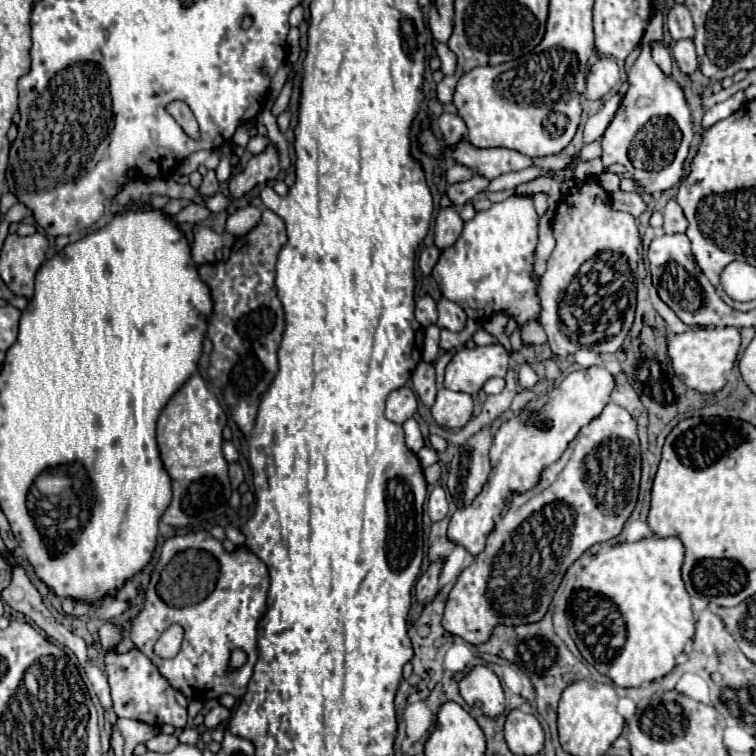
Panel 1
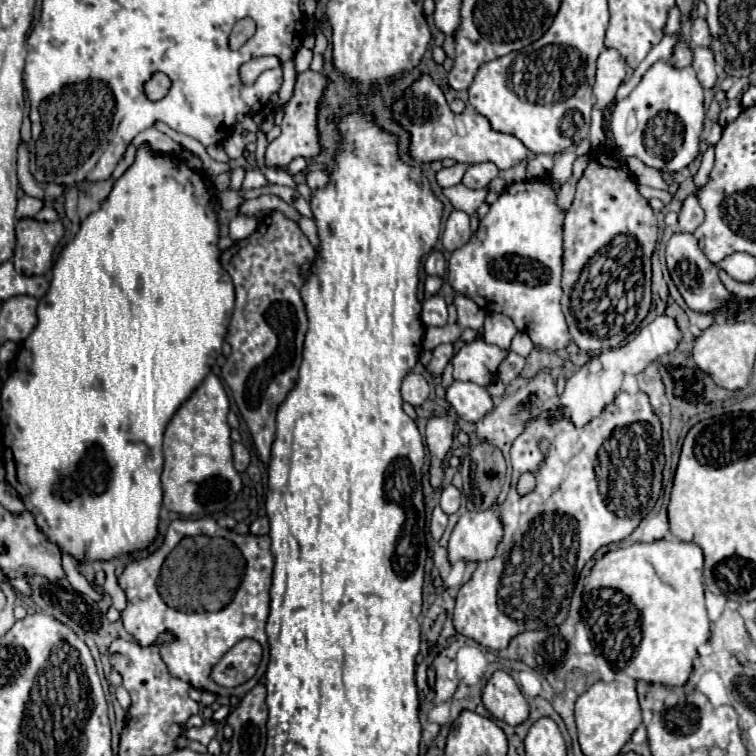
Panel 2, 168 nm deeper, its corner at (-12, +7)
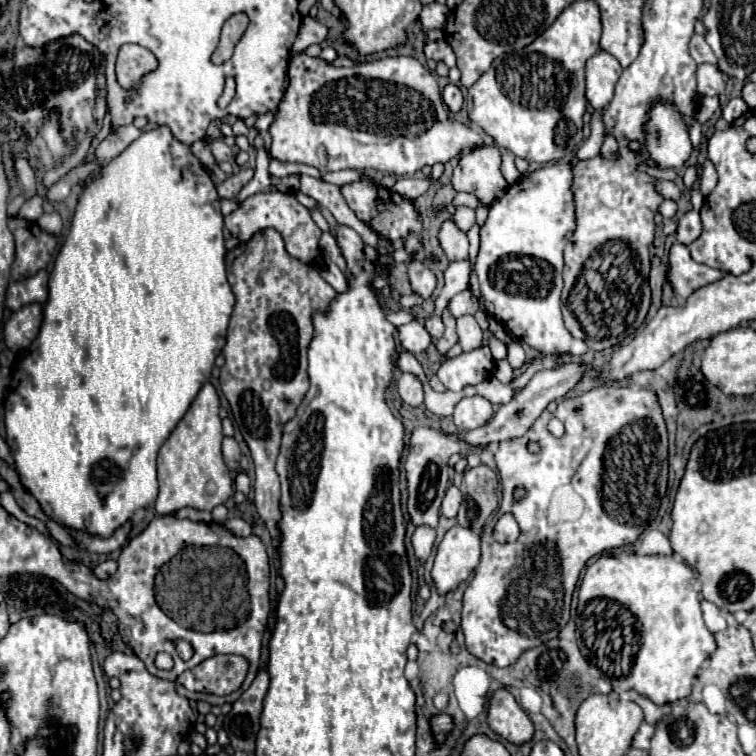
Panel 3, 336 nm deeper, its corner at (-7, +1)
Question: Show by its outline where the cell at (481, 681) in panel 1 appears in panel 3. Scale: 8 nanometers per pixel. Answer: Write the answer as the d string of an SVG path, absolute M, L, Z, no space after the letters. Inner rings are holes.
M499 688L491 694L487 722L495 734L513 744L523 744L533 738L533 722L507 688Z

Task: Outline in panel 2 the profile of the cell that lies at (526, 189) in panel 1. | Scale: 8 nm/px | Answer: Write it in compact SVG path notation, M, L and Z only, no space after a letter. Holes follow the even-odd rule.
M536 154L532 160L528 160L528 164L526 164L526 176L530 178L530 180L542 180L542 178L546 178L548 174L550 174L550 170L552 170L552 156L548 156L548 154Z

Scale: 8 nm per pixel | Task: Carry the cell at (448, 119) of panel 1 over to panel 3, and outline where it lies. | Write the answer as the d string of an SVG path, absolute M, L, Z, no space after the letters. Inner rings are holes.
M447 84L445 90L443 90L443 102L449 106L449 110L453 114L457 114L461 110L461 104L463 104L463 94L459 90L459 86L453 86L453 84Z

